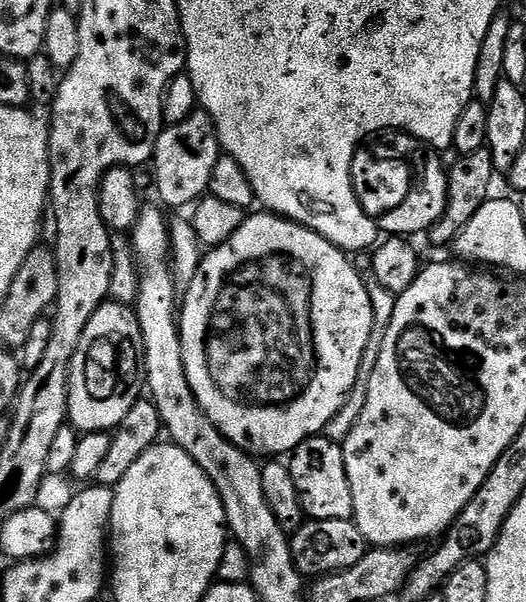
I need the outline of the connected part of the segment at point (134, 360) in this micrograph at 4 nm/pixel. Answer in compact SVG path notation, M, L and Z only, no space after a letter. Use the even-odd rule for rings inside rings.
M107 301L100 305L100 309L96 309L96 313L92 313L92 321L88 321L88 325L84 325L84 333L80 337L80 345L76 349L76 353L70 362L70 384L68 385L68 405L66 413L68 416L69 426L73 427L79 433L89 433L91 431L113 432L122 424L124 417L128 417L128 409L132 409L134 403L139 402L141 392L144 387L144 364L142 362L142 334L138 328L138 316L133 306L125 303L117 303Z

